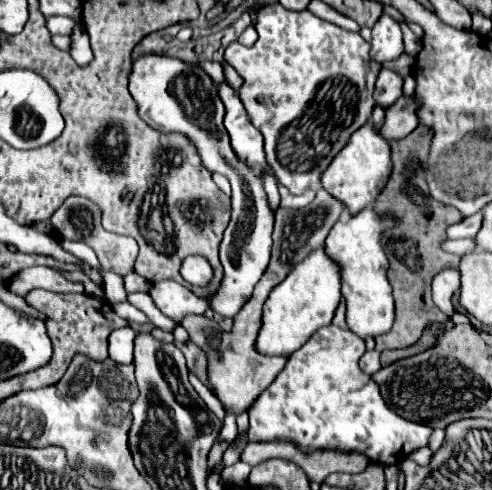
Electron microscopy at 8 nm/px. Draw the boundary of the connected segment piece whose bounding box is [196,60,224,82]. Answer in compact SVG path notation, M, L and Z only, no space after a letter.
M204 60L204 62L198 62L196 66L200 66L214 82L224 82L224 74L222 74L222 64L220 64L220 62Z

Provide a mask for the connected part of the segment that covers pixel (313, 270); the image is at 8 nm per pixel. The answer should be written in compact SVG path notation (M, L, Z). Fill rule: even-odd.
M324 248L314 250L306 260L302 260L284 282L280 282L264 302L262 326L256 338L256 350L264 356L284 356L288 358L322 326L332 322L334 310L340 302L340 274L338 266L326 256Z

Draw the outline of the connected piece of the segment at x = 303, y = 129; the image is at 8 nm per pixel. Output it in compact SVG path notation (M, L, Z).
M280 2L268 4L258 12L256 32L258 42L252 48L235 41L225 50L224 59L244 78L240 100L250 122L264 136L268 166L276 174L278 182L284 184L292 194L302 194L320 182L322 172L328 168L334 156L346 146L350 136L368 122L374 108L372 90L380 66L370 58L370 44L360 34L320 20L308 10L286 10Z

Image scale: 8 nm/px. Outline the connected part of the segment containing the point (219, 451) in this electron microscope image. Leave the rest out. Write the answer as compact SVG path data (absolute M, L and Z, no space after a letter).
M216 442L216 446L212 446L210 454L208 454L208 470L213 468L213 466L222 460L224 452L228 450L228 442Z

